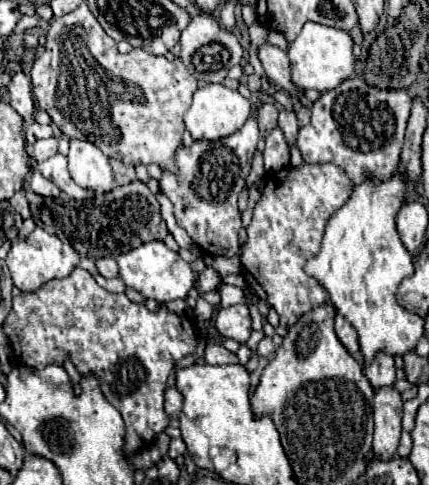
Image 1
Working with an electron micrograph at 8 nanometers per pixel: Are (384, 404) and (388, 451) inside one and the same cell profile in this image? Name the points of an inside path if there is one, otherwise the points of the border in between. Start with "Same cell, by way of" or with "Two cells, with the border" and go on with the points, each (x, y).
Same cell, by way of (382, 428)

